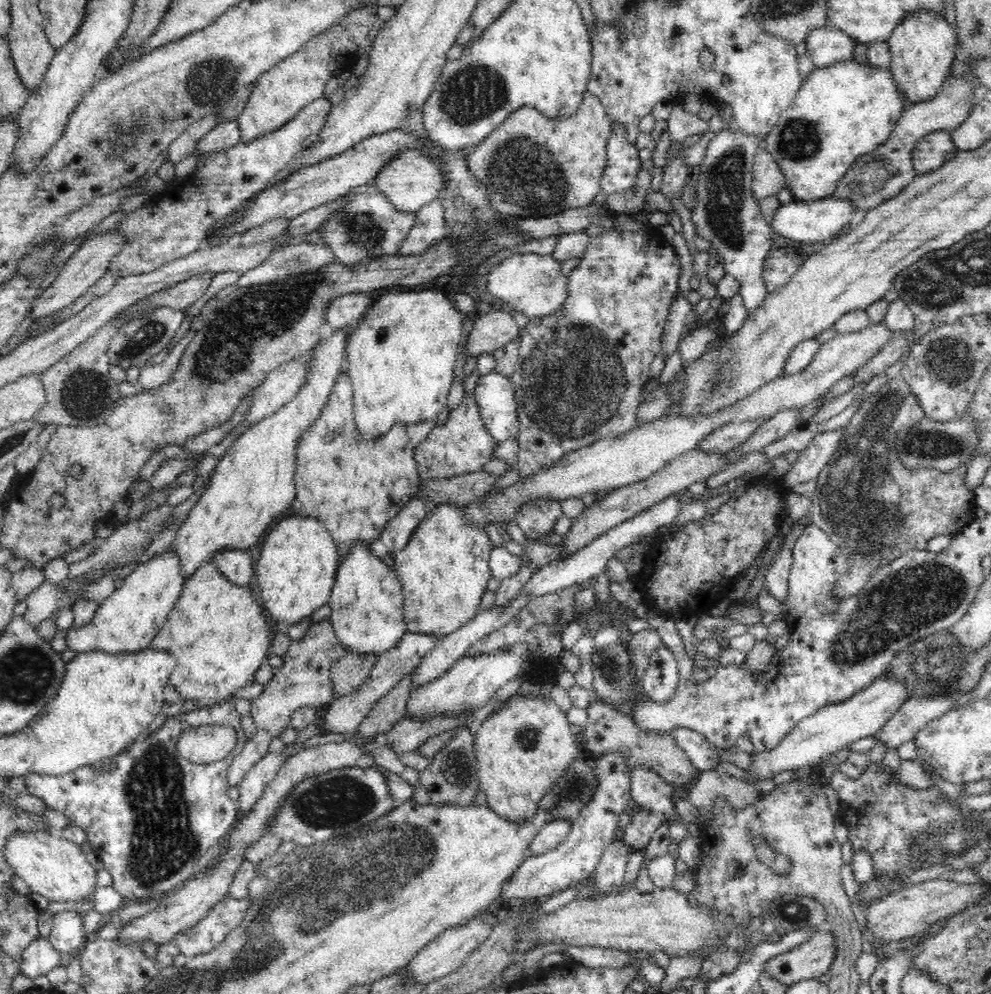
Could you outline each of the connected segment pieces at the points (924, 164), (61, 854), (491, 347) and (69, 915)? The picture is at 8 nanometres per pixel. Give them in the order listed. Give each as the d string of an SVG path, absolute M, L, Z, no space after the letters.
M936 131L921 138L914 151L912 160L918 175L932 172L946 161L952 160L958 149L948 131Z
M16 831L5 844L5 861L17 876L50 901L82 900L91 898L96 887L96 869L86 861L78 844L67 841L62 834L50 831Z
M506 311L488 312L488 314L482 314L480 318L476 318L474 322L474 328L470 330L468 339L466 342L462 342L460 345L465 346L467 356L478 356L482 353L492 353L494 350L502 349L505 344L508 344L511 340L514 340L520 335L521 330L518 329L516 321L512 313Z
M59 911L52 915L52 927L48 940L64 957L65 962L82 949L88 938L84 934L84 923L78 911Z

